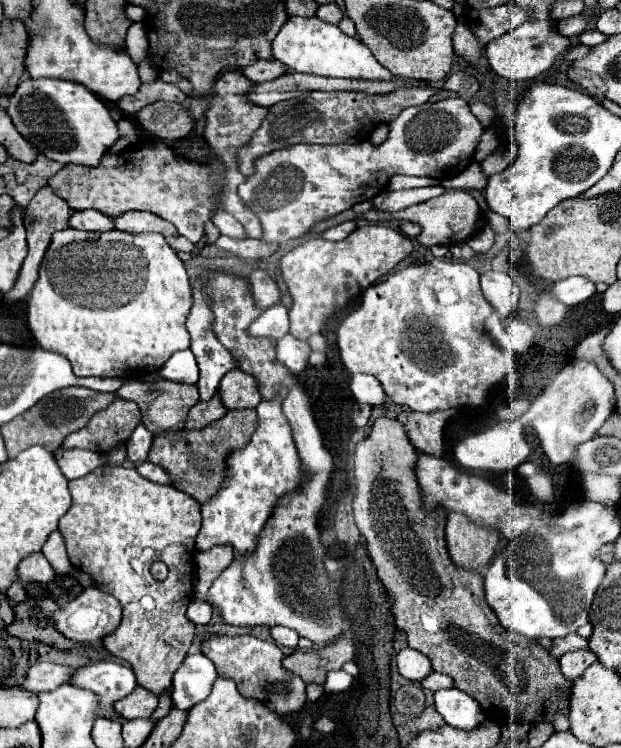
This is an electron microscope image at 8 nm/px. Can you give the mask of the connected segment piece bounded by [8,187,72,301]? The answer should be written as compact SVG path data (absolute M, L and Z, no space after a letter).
M44 187L36 193L36 197L32 199L30 207L28 207L28 215L26 215L26 235L28 235L28 257L24 259L24 265L22 265L22 271L20 271L20 277L14 285L14 289L8 293L8 301L20 301L20 299L26 299L28 293L32 291L32 285L36 283L36 277L38 277L38 269L40 269L40 263L44 259L44 253L52 241L52 233L60 231L60 229L66 229L68 227L68 217L72 215L68 203L64 199L60 199L50 187Z

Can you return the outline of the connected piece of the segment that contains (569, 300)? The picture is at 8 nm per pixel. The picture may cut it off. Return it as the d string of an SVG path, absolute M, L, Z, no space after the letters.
M568 277L552 285L550 293L564 305L580 305L596 293L596 285L586 277Z

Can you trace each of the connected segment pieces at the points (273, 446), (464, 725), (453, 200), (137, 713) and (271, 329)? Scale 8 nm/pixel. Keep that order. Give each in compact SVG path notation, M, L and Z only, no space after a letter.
M280 387L276 399L262 401L256 407L258 429L252 435L252 441L228 457L226 485L218 491L216 497L212 497L212 501L202 505L202 529L196 539L196 549L208 551L214 545L232 545L240 555L252 553L256 547L256 535L264 529L274 503L284 493L296 491L302 485L304 471L290 425L280 407L284 393L288 393L288 389Z
M458 689L434 693L434 707L447 724L460 729L474 729L486 719L480 705L470 695Z
M448 191L440 197L428 199L420 205L412 205L404 211L398 213L382 213L382 221L390 221L390 219L404 219L404 221L414 221L420 223L422 233L418 235L418 241L426 247L432 245L456 245L466 241L468 237L474 235L474 227L476 227L476 219L480 219L480 205L478 201L472 197L472 193L468 191Z
M136 685L136 689L128 697L120 699L114 705L114 709L124 719L146 719L146 717L150 717L154 713L156 705L158 705L158 697L152 695L150 691L146 691L144 687Z
M284 305L264 309L262 315L250 325L248 333L254 337L284 337L284 333L288 333L288 309Z

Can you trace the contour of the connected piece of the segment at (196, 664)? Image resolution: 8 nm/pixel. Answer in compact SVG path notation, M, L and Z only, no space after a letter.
M202 653L186 655L184 663L174 673L174 681L172 681L174 707L188 711L196 703L204 701L210 695L216 677L218 673L208 657L204 657Z

